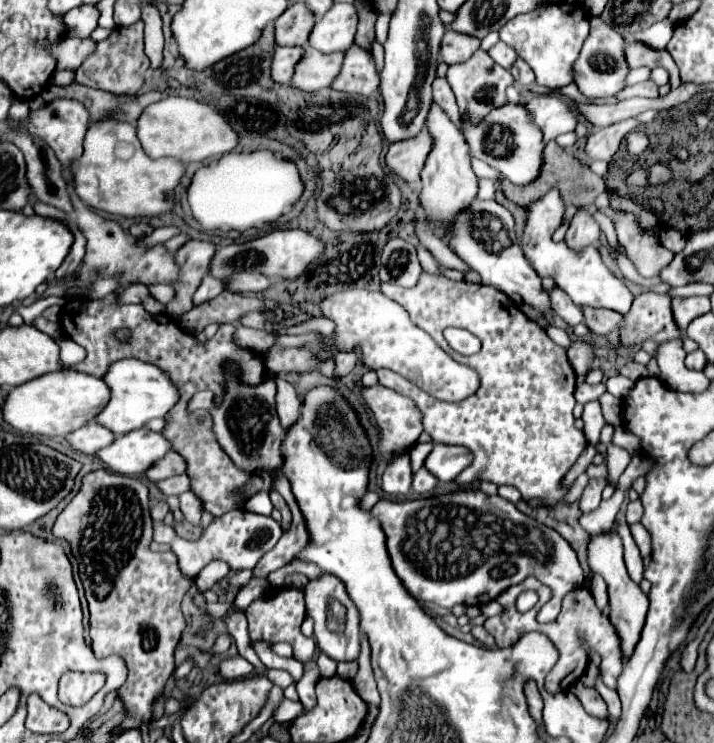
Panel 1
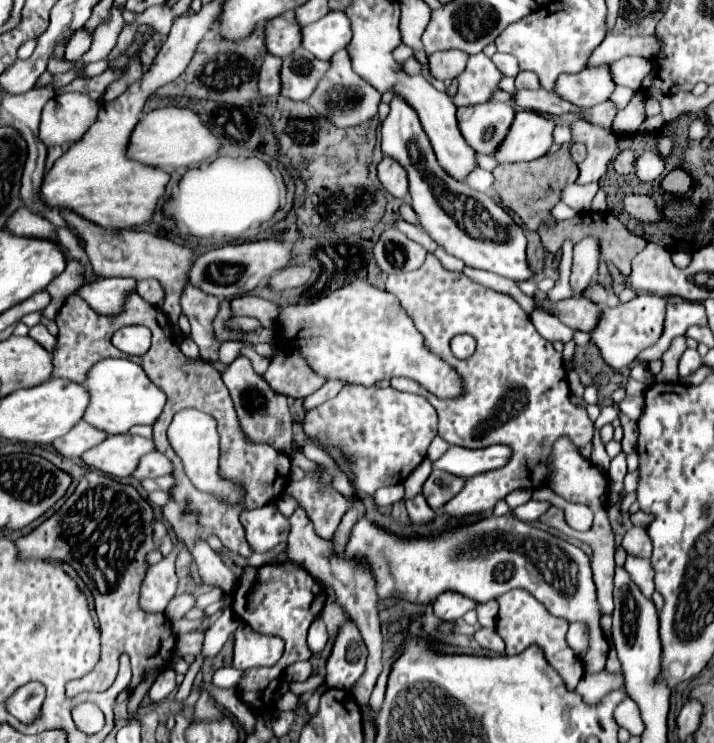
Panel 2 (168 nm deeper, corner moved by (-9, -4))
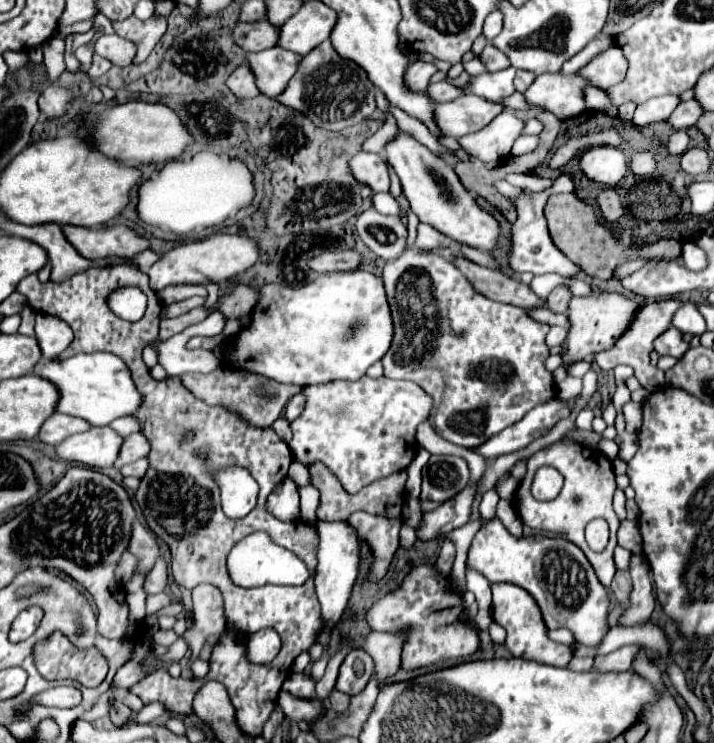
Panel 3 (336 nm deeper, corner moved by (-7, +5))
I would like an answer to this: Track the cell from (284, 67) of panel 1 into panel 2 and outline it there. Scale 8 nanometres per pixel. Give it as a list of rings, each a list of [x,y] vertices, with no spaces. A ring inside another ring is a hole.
[[[266,55],[264,67],[260,69],[260,79],[258,79],[260,95],[264,97],[280,95],[280,71],[282,71],[282,59],[274,55]]]

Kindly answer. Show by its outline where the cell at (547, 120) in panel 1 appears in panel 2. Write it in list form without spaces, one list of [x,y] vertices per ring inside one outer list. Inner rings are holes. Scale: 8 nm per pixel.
[[[518,109],[512,131],[508,131],[508,139],[504,141],[504,147],[500,147],[500,155],[494,155],[494,159],[498,163],[514,163],[544,157],[554,145],[554,127],[554,121],[546,119],[542,113]]]

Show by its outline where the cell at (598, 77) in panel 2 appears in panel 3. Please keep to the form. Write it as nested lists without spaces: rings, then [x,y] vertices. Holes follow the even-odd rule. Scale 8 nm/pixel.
[[[558,72],[554,74],[542,74],[536,76],[532,86],[524,92],[524,98],[528,102],[528,110],[512,110],[508,108],[516,118],[522,122],[528,122],[532,116],[530,110],[534,106],[550,110],[556,114],[560,120],[584,112],[584,102],[582,102],[582,86],[588,86],[588,82],[582,82],[582,78],[576,78],[578,74],[562,76]]]

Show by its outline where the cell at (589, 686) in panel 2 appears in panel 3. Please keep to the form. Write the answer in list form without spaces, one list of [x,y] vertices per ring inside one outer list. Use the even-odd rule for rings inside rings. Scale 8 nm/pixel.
[[[632,644],[632,646],[622,646],[616,652],[608,654],[608,656],[600,656],[594,660],[594,668],[600,672],[624,672],[630,670],[634,656],[638,654],[638,650],[642,650],[642,644]]]

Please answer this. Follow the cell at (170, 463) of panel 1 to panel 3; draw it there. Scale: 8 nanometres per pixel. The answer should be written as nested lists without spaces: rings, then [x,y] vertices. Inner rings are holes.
[[[134,432],[124,438],[120,452],[118,452],[118,458],[114,462],[114,468],[120,468],[124,464],[132,464],[138,458],[146,458],[148,452],[150,452],[150,444],[146,444],[146,438],[140,432]]]

